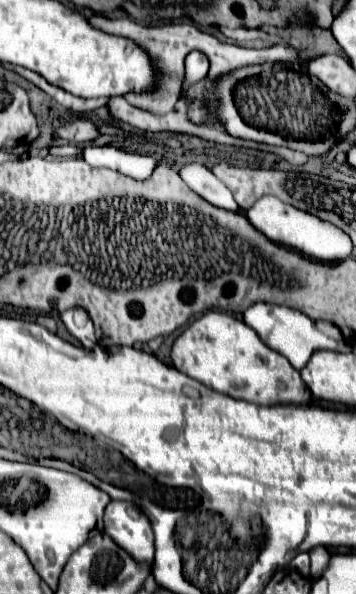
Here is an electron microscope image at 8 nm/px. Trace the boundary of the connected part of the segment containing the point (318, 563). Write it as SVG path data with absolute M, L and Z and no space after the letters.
M317 546L315 550L309 552L309 556L311 556L311 576L321 578L323 572L327 570L327 566L329 566L331 552L325 546Z

